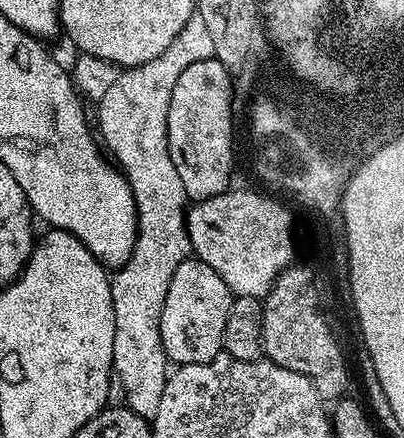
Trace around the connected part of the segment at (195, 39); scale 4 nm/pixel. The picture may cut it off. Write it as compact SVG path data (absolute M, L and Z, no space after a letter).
M195 16L180 28L180 36L176 36L156 60L123 69L116 84L112 84L112 88L108 88L96 102L97 133L130 181L138 209L138 235L130 258L113 271L110 279L112 308L116 316L113 373L117 385L119 382L126 393L125 405L147 420L153 420L156 408L160 408L160 396L164 396L168 377L168 359L160 340L164 296L168 296L172 272L176 272L183 260L192 254L186 189L184 180L180 180L180 172L176 172L176 164L172 164L168 144L168 104L172 100L172 88L176 88L176 80L180 80L180 72L196 64L196 60L213 57L211 33L204 20Z

